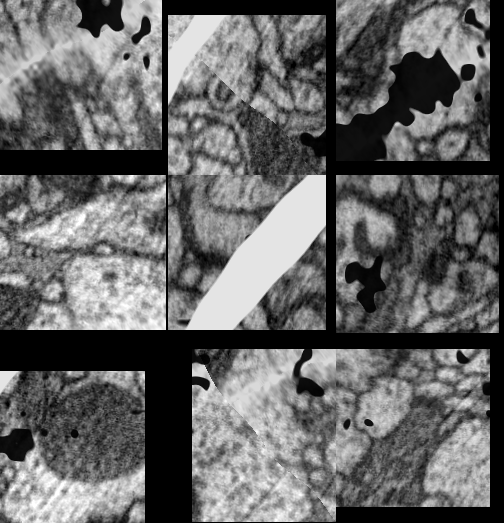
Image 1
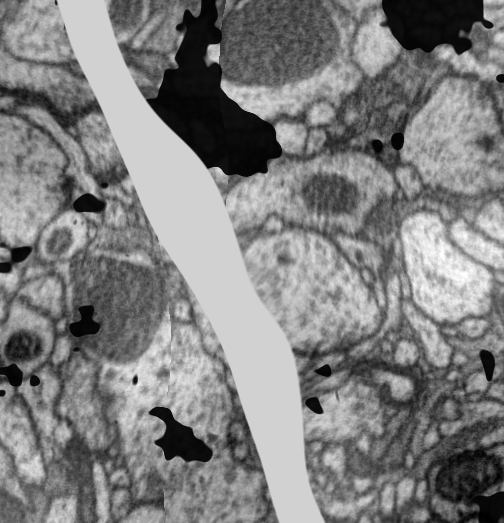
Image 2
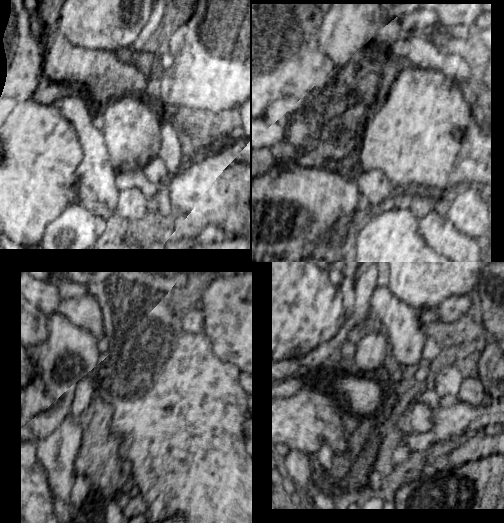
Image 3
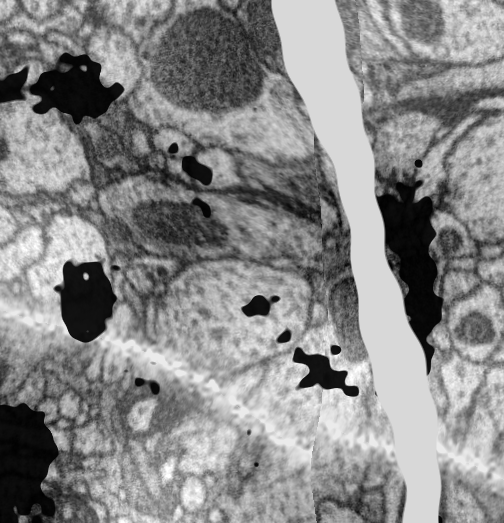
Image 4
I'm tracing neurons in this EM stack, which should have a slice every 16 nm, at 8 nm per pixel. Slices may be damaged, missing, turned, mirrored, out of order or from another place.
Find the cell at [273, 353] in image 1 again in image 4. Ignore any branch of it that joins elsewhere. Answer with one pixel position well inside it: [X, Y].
[228, 314]

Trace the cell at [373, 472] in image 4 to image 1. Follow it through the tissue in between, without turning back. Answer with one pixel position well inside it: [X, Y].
[104, 123]

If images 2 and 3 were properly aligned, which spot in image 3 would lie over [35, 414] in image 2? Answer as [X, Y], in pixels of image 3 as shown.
[53, 480]

